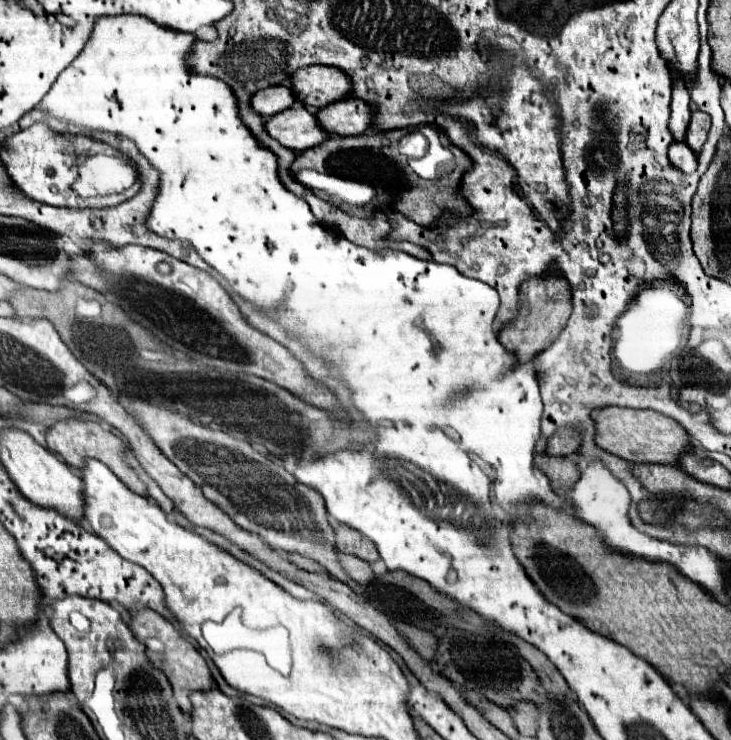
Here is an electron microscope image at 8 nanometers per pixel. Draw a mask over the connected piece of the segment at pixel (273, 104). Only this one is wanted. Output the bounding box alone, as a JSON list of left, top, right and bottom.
[252,86,296,116]

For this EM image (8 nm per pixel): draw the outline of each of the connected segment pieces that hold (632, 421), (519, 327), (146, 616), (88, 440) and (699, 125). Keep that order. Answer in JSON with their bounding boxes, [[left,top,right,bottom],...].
[[596,408,690,466],[498,266,572,362],[130,608,212,712],[46,418,146,494],[686,110,710,152]]

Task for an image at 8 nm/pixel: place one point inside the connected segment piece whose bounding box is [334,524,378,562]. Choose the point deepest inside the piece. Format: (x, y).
(348, 541)

